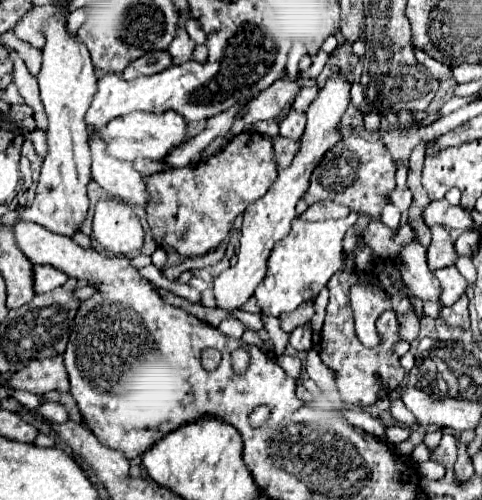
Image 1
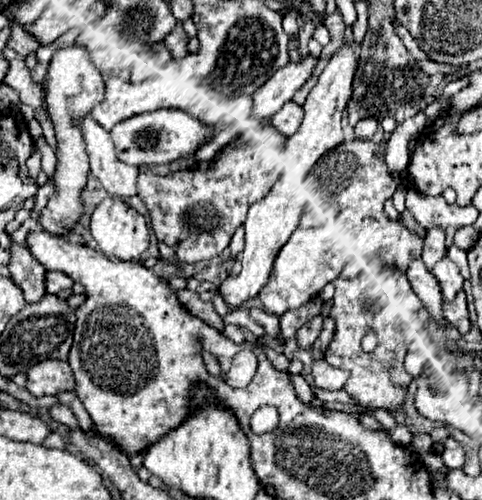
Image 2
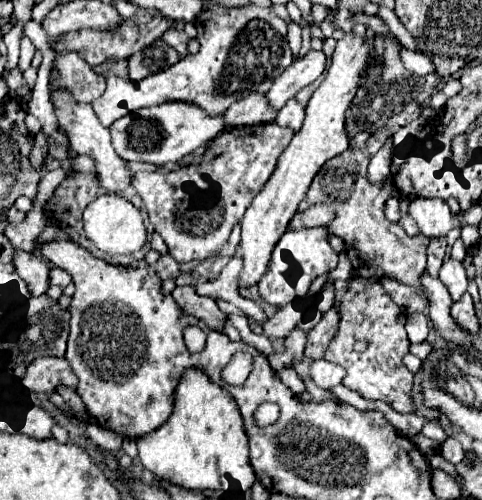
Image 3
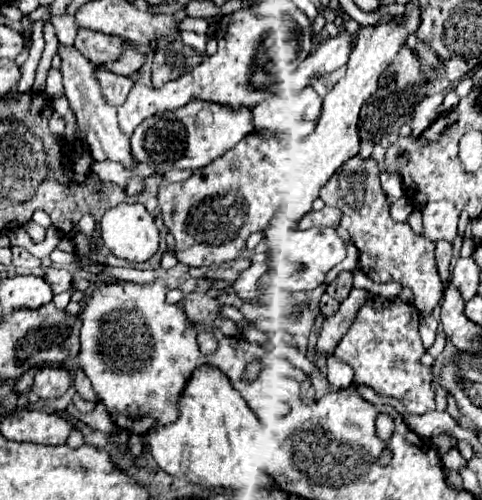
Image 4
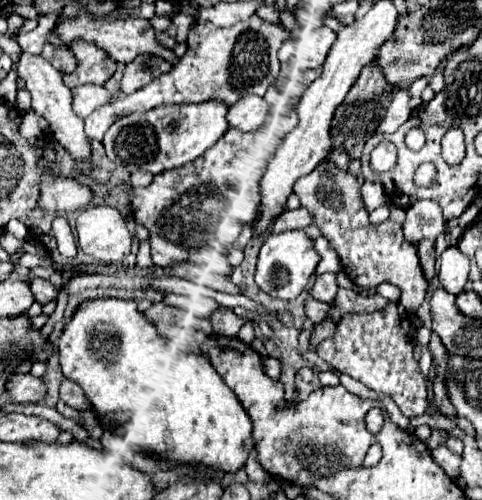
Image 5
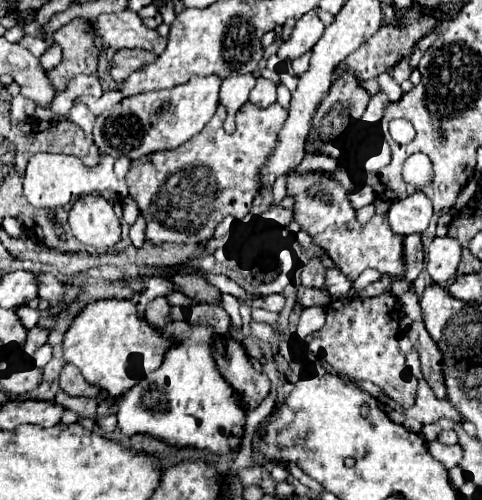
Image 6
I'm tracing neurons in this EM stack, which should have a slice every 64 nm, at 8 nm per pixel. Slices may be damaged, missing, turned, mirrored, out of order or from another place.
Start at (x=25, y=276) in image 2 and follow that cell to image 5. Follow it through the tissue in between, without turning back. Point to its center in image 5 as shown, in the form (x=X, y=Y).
(x=45, y=292)

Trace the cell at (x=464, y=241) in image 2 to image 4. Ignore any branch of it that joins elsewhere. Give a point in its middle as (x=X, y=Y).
(x=481, y=228)

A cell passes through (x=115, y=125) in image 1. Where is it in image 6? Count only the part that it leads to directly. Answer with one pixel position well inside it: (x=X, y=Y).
(x=160, y=120)

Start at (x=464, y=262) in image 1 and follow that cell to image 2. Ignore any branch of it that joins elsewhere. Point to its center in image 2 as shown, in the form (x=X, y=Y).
(x=457, y=255)

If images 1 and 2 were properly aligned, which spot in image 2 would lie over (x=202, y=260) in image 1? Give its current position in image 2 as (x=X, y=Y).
(x=205, y=263)

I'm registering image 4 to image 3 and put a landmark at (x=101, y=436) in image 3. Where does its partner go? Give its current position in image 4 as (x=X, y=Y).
(x=114, y=442)

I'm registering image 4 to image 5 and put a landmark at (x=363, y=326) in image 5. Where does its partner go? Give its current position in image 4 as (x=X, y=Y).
(x=378, y=325)

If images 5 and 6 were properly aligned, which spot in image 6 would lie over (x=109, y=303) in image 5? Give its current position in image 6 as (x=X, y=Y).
(x=108, y=293)

